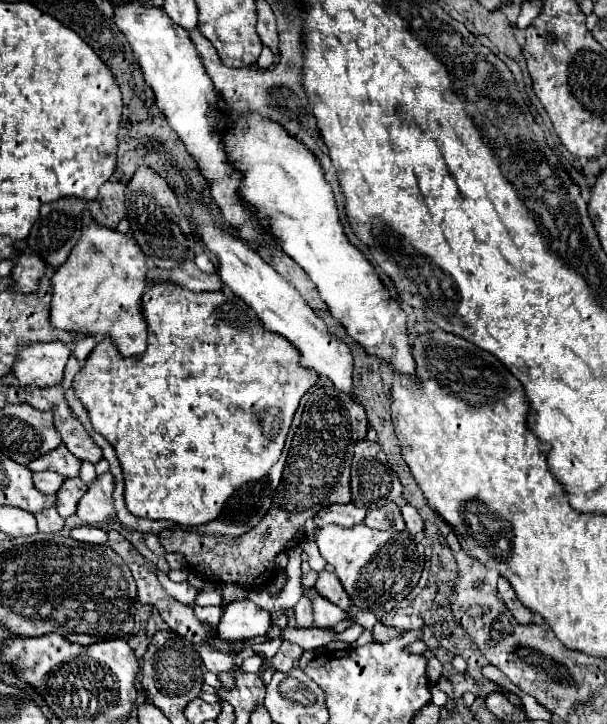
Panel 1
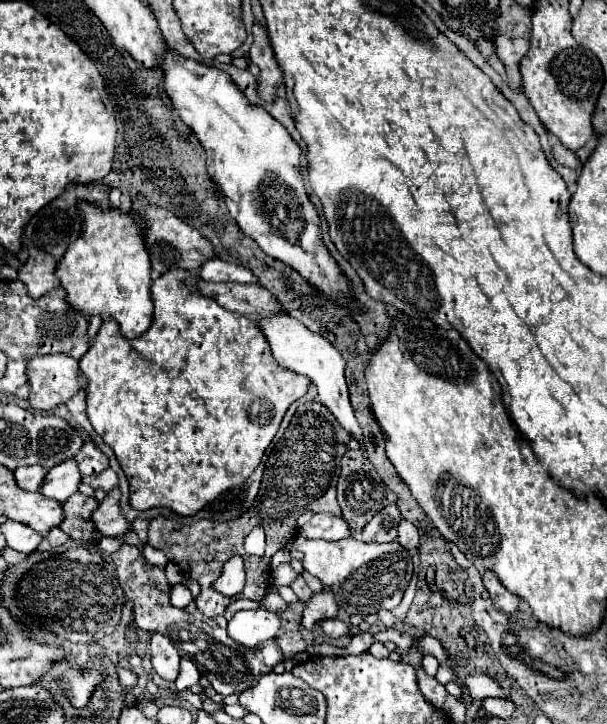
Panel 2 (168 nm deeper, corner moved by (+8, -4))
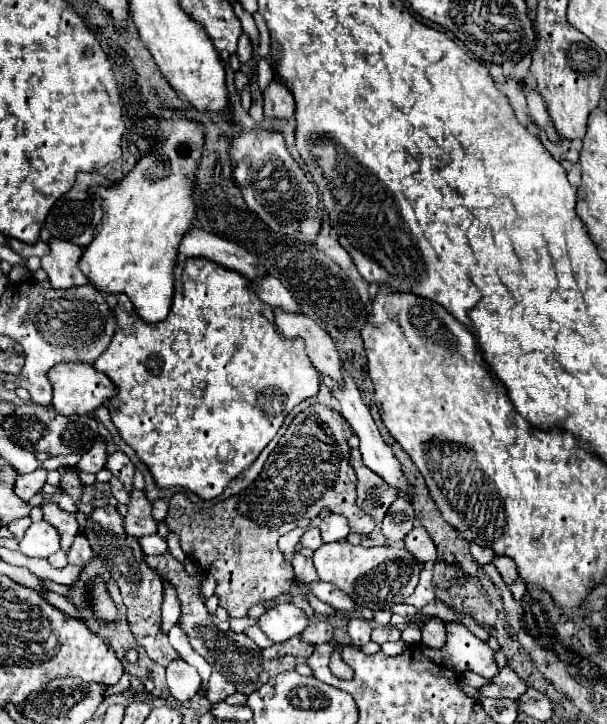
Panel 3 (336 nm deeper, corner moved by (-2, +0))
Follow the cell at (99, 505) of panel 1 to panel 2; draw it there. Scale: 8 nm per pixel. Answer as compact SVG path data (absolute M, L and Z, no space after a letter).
M112 489L104 501L100 501L100 507L94 515L94 523L100 529L102 535L124 535L132 531L132 523L122 517L120 511L120 489Z

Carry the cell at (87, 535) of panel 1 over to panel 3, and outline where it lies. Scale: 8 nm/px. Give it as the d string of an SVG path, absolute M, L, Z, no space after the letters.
M158 533L150 535L150 537L142 537L142 539L138 539L138 543L146 555L160 555L160 553L168 551L164 537L160 537Z

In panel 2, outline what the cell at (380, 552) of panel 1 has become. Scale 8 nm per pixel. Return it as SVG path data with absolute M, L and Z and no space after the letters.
M296 537L294 547L304 553L302 567L318 577L328 587L336 603L350 615L370 615L380 609L394 609L412 579L412 559L398 541L392 543L364 543L352 537L340 541L314 541Z

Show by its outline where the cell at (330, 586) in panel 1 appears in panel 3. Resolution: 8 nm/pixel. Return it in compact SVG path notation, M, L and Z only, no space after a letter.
M310 623L306 631L302 631L302 639L312 645L328 643L332 641L332 635L334 635L334 627L330 623Z

